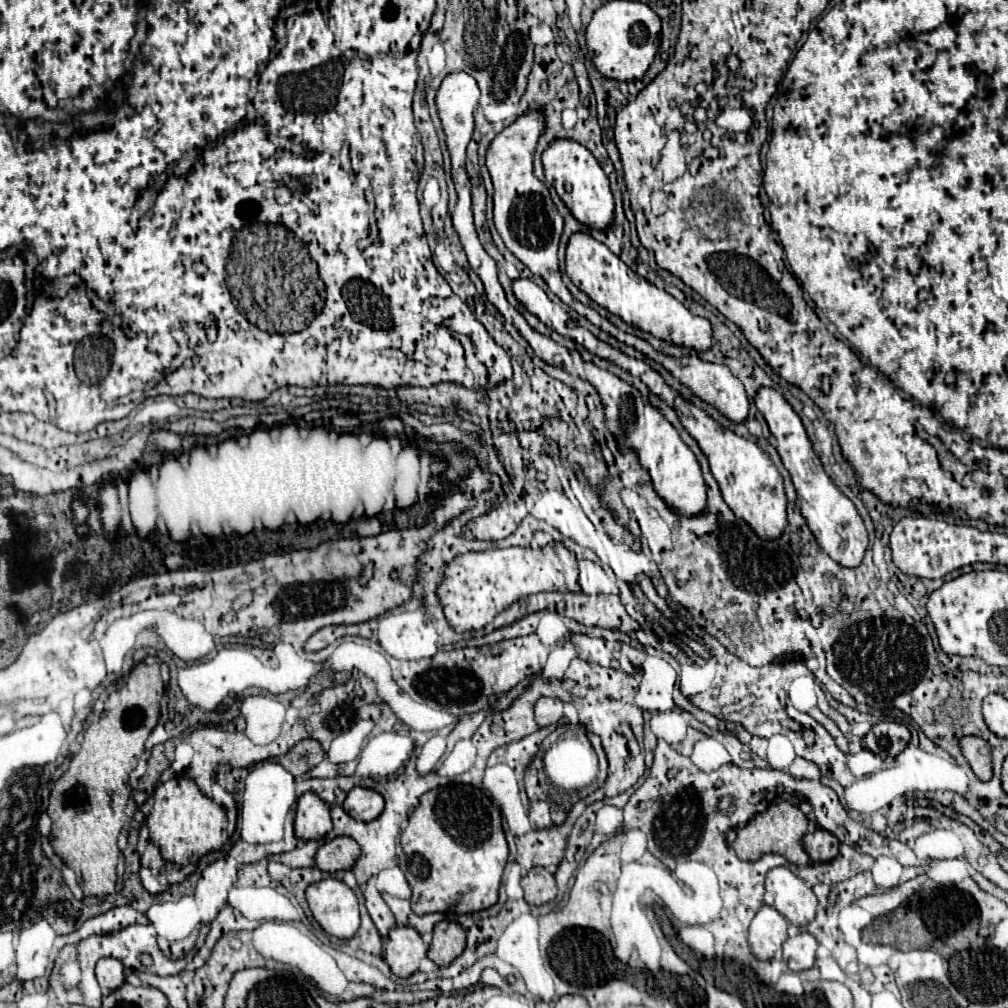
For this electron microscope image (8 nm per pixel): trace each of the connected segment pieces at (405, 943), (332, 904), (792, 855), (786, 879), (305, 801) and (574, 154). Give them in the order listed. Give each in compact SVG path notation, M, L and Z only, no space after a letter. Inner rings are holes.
M397 925L385 939L385 961L397 977L409 977L419 969L429 945L413 927Z
M327 877L313 883L307 891L307 903L317 923L339 939L351 939L359 929L357 895L343 881Z
M791 801L773 803L763 813L755 815L743 829L737 831L737 839L733 841L733 849L735 849L737 857L743 861L755 861L763 853L779 853L779 855L787 857L789 863L807 865L809 855L805 853L803 843L801 843L803 835L807 833L807 825L809 825L809 821L807 821L805 813L799 809L799 805L795 805Z
M789 867L767 873L765 891L773 895L773 907L793 925L807 925L817 911L817 897Z
M313 791L303 793L297 799L295 835L299 839L319 839L333 829L329 817L329 805Z
M555 139L543 151L543 169L545 179L551 183L561 197L561 201L569 207L569 211L591 229L605 229L613 221L613 195L609 189L609 179L597 159L589 155L589 149L571 139Z

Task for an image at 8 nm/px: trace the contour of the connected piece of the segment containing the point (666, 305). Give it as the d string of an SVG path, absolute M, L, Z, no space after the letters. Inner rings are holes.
M577 231L577 235L571 235L567 243L567 275L597 305L619 315L625 323L641 327L641 331L647 331L675 345L693 347L697 351L711 347L711 323L707 319L691 315L691 311L681 301L649 283L645 277L639 277L615 253L611 253L609 247L591 235L585 235L581 231Z

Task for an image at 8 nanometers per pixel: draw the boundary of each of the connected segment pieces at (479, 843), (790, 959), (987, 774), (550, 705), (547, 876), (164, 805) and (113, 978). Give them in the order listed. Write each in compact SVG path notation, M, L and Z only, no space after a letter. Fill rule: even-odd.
M443 785L443 789L427 791L409 817L407 827L401 831L401 851L399 867L411 885L411 907L417 915L433 911L473 913L497 903L497 891L509 851L501 827L501 811L483 789L473 785Z
M799 933L783 943L783 961L791 971L809 969L815 963L817 939L811 933Z
M963 737L959 743L961 743L961 751L967 757L975 775L981 781L989 781L993 777L989 743L985 743L981 737Z
M541 697L535 703L535 721L539 727L555 725L563 717L563 701L555 697Z
M533 867L521 879L521 887L525 891L525 901L529 905L543 905L543 903L555 899L555 895L557 895L555 877L543 867Z
M173 775L169 781L157 785L153 793L153 809L145 819L151 841L161 849L163 859L181 867L197 863L199 857L227 843L227 813L213 799L205 797L197 783L187 775Z
M99 959L95 967L97 981L101 989L117 989L125 979L123 979L123 963L117 959Z

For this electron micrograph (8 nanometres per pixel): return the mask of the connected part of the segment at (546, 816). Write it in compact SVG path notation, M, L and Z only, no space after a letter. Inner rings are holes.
M547 801L530 803L529 821L533 829L551 827L550 804Z

